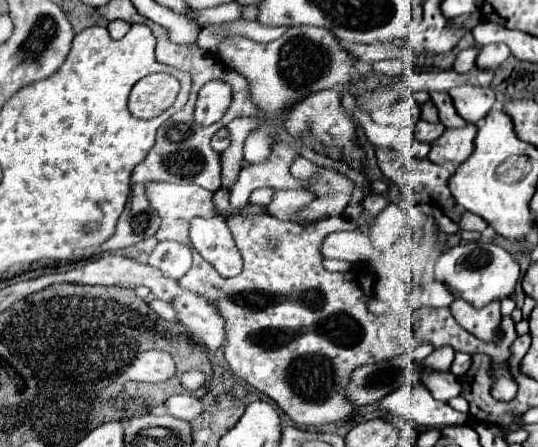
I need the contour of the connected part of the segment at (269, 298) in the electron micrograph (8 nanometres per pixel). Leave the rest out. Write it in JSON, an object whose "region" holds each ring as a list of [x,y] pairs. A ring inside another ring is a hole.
{"region":[[[268,213],[230,215],[226,219],[244,259],[242,273],[234,279],[226,279],[208,261],[194,253],[194,263],[180,279],[180,287],[198,293],[218,309],[224,319],[224,357],[230,369],[254,389],[276,401],[276,405],[298,423],[298,427],[326,425],[350,417],[352,405],[344,399],[344,391],[340,391],[344,389],[344,383],[348,383],[350,371],[364,363],[376,363],[400,355],[398,319],[394,319],[394,315],[374,315],[368,311],[374,277],[362,271],[330,273],[322,267],[322,255],[318,251],[322,239],[332,231],[356,229],[358,223],[352,223],[346,217],[328,217],[300,225],[294,221],[280,221]],[[268,239],[278,239],[278,251],[268,251]]]}

